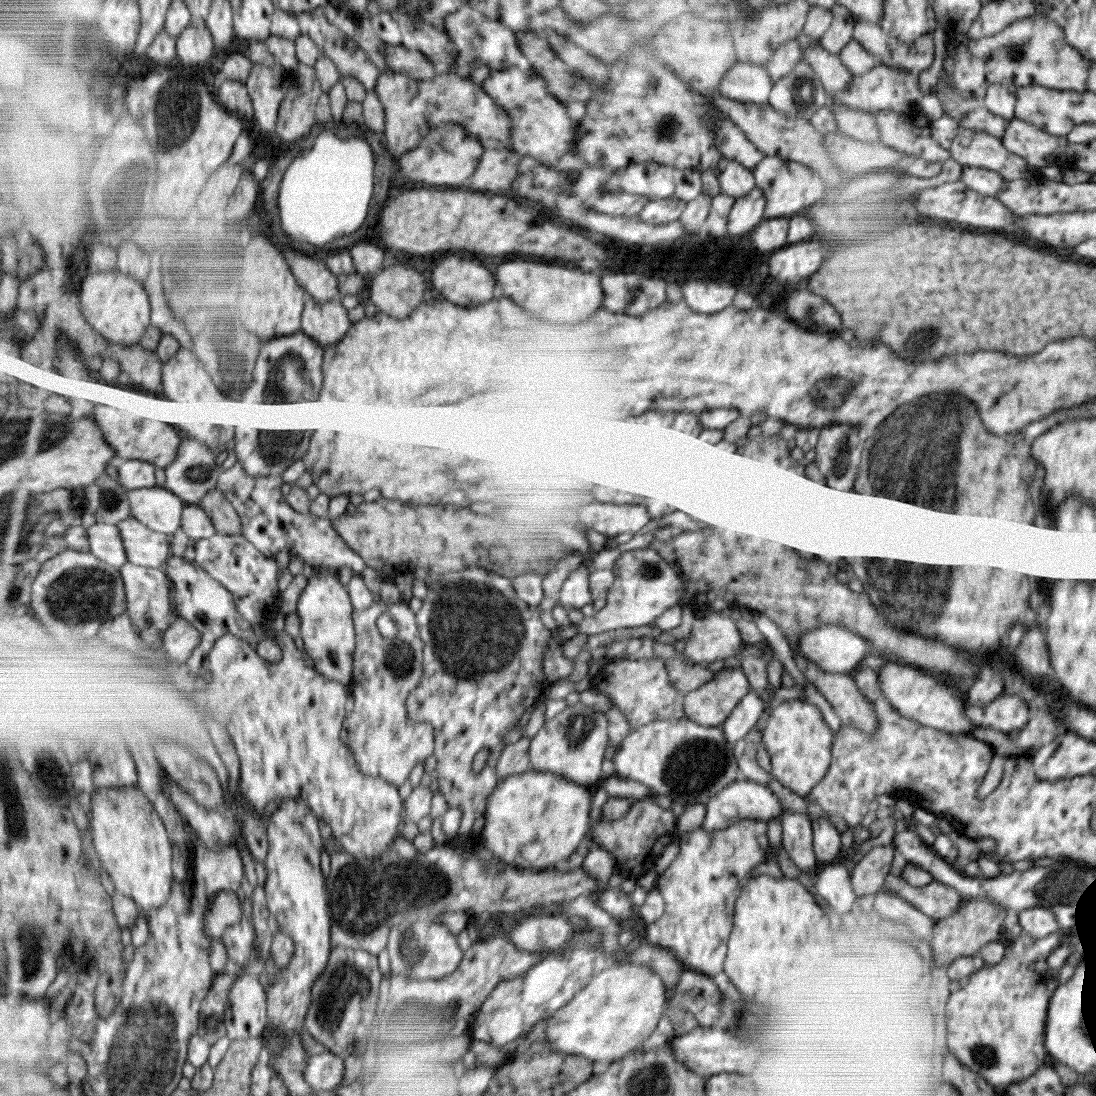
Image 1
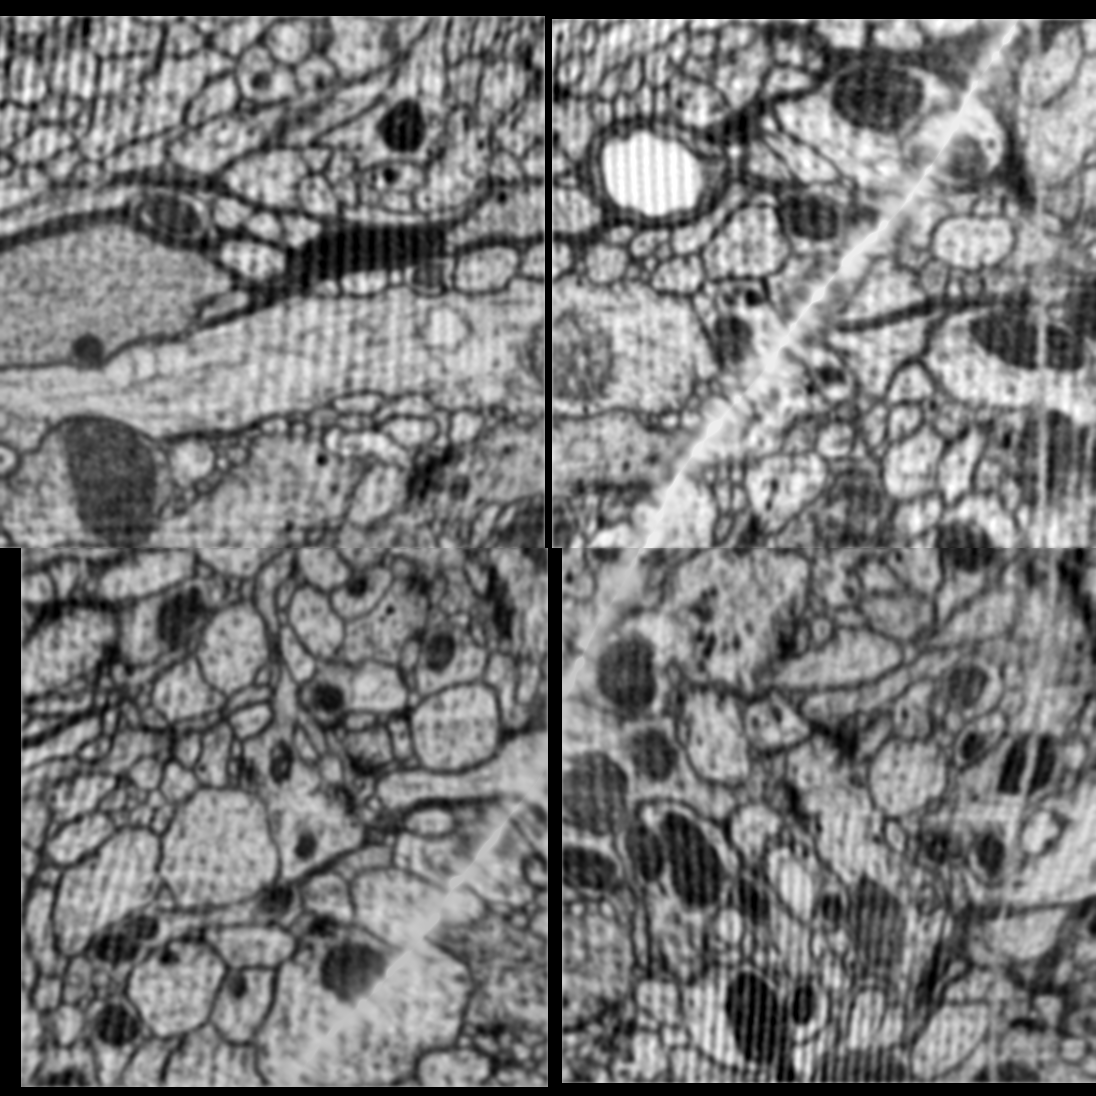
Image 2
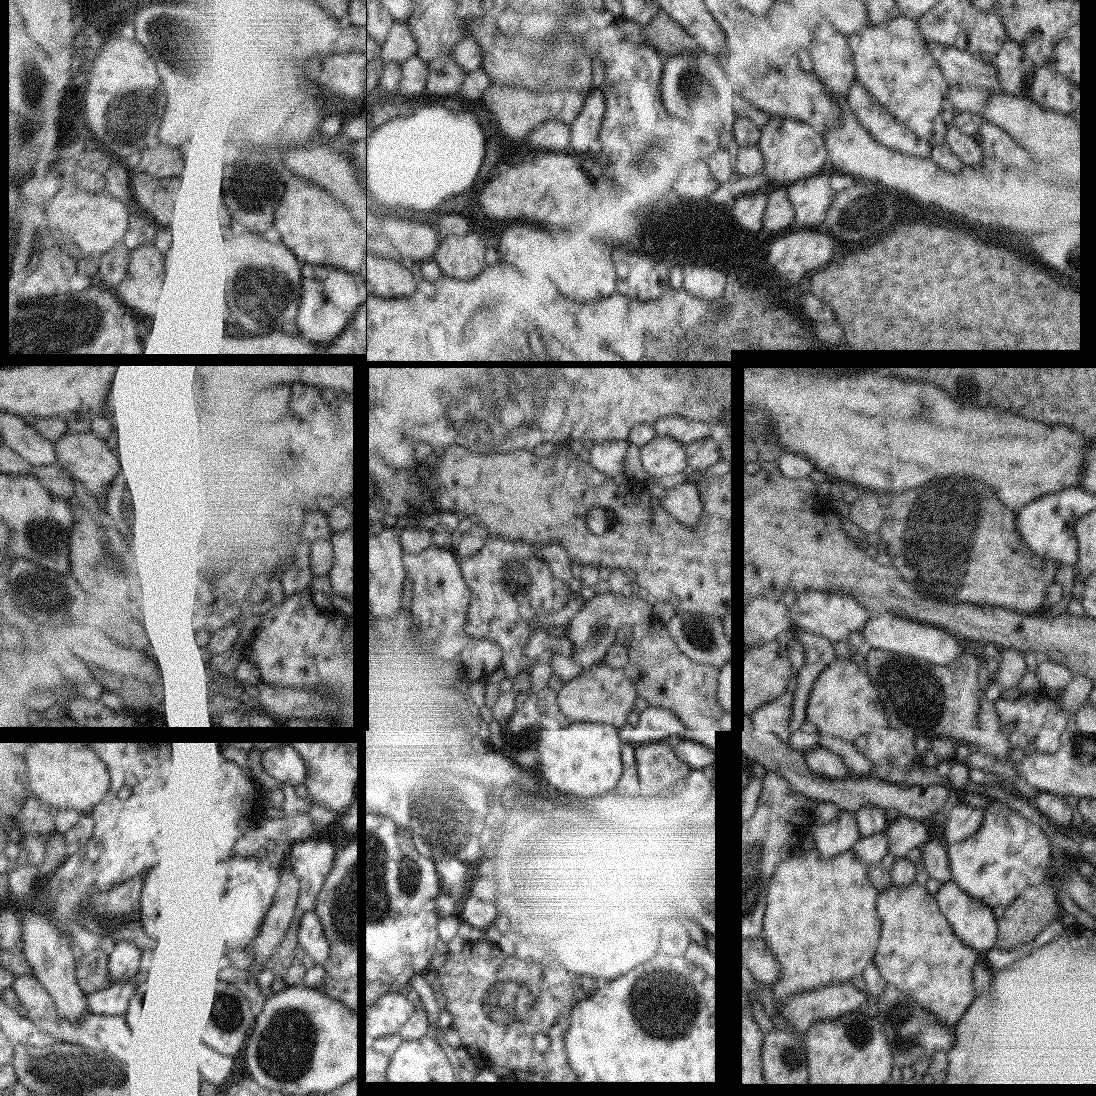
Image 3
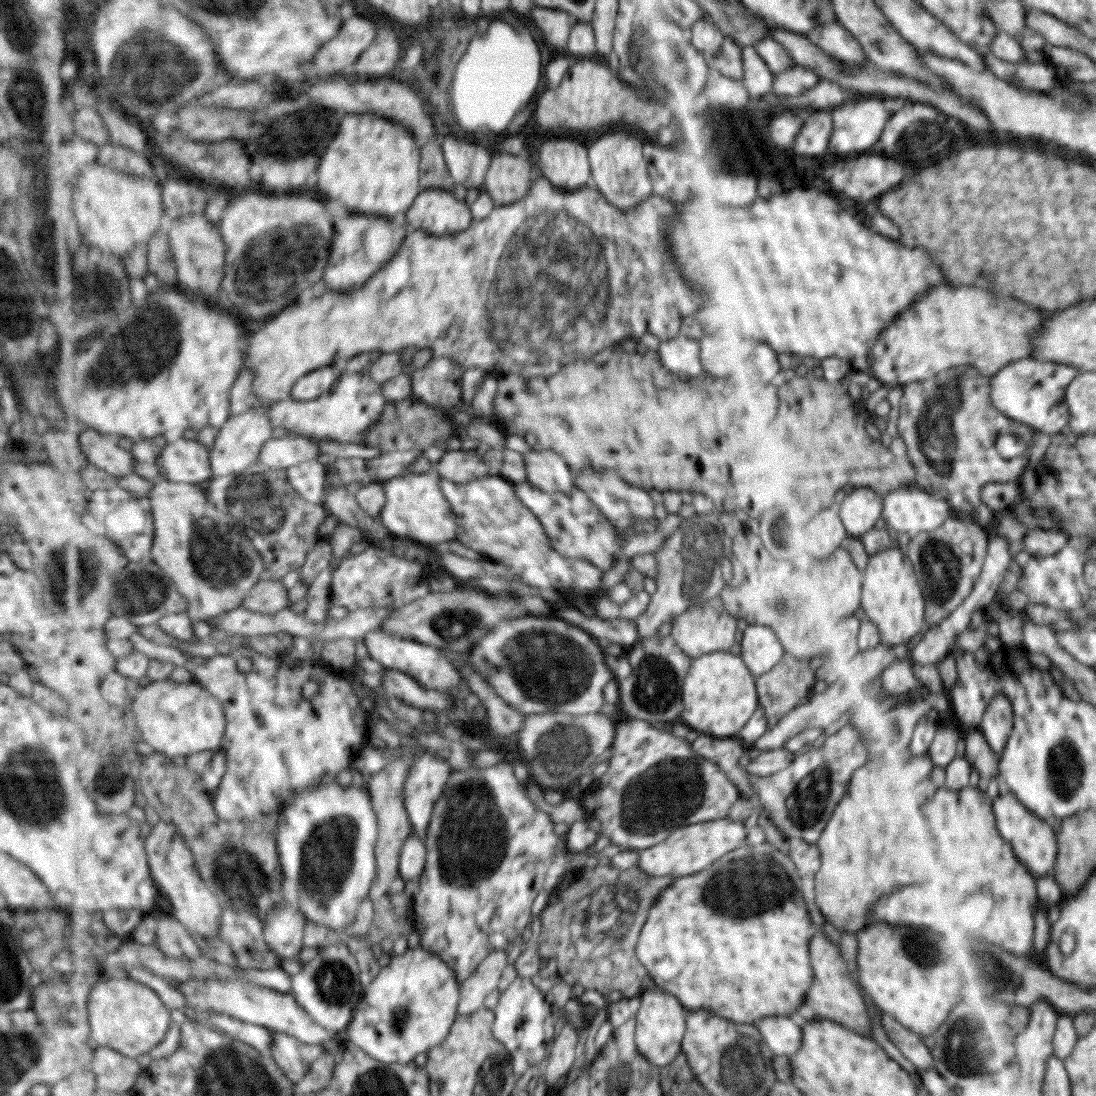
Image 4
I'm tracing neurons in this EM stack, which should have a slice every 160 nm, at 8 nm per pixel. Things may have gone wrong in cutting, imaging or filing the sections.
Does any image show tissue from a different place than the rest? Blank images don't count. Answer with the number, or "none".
none

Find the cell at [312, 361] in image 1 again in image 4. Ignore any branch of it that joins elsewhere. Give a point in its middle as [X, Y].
[362, 249]

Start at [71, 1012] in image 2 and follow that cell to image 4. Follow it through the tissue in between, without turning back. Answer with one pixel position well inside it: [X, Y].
[1056, 1089]

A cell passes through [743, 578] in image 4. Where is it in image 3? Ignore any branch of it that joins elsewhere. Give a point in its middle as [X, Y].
[663, 676]

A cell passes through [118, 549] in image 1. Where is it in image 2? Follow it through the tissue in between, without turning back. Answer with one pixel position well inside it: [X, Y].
[955, 473]

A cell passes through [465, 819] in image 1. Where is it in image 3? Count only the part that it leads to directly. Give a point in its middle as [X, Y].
[507, 584]

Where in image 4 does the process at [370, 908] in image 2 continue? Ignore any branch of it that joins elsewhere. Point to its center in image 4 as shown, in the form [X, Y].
[689, 850]

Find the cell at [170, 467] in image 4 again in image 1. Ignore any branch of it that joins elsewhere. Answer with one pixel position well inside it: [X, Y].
[147, 548]

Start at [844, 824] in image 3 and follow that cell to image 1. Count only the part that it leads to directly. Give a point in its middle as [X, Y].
[796, 834]

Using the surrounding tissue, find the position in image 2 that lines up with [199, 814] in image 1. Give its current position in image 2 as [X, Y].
[825, 740]

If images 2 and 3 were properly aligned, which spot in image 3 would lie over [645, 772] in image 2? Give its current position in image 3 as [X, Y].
[399, 801]

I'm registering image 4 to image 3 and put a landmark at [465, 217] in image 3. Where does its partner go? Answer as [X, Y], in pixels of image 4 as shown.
[515, 139]

